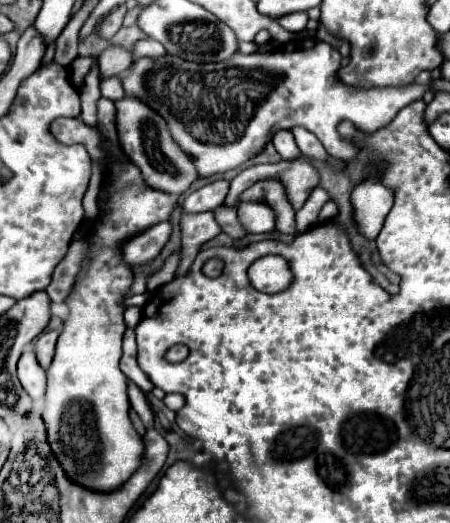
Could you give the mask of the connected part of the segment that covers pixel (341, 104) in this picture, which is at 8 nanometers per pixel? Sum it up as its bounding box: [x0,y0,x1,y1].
[122,37,428,177]

